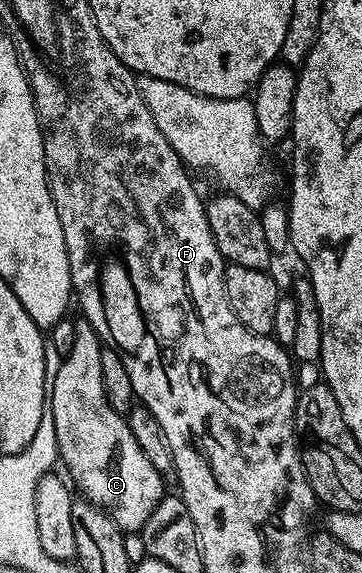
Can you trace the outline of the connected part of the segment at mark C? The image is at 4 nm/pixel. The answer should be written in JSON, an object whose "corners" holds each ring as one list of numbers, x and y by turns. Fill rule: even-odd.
{"corners":[[85,317,74,319,76,338,72,341,72,353,63,358,60,373,56,373,56,381,48,387,48,414,56,425,56,445,61,466,66,466,65,474,69,482,76,488,81,498,89,499,102,509,123,533,141,532,144,521,152,517,152,509,167,494,167,484,162,482,160,473,148,457,144,457,144,449,132,437,132,429,127,416,116,413,112,405,108,405,108,397,104,393,104,384,101,380,103,371,104,352,103,344,92,329,92,325]]}

